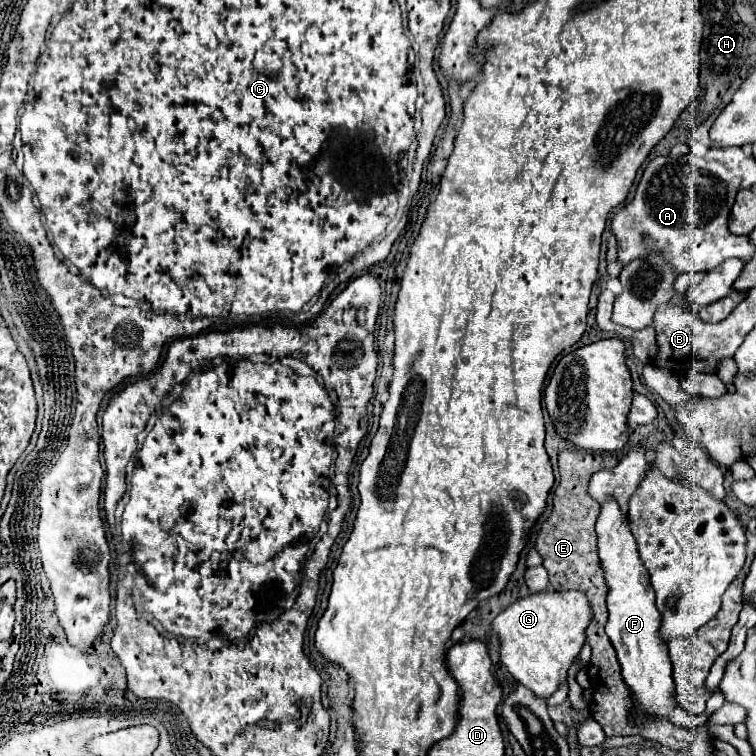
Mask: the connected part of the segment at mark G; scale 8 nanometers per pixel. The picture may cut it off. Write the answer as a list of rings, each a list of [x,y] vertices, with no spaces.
[[[544,590],[544,592],[536,592],[530,596],[518,598],[508,608],[504,608],[504,612],[500,612],[492,620],[492,630],[498,634],[498,640],[500,640],[500,660],[508,668],[508,672],[514,676],[514,680],[528,686],[536,696],[548,698],[550,694],[554,694],[558,690],[558,684],[562,680],[566,680],[570,664],[580,654],[582,644],[586,642],[584,630],[588,624],[590,624],[590,606],[582,592]]]

